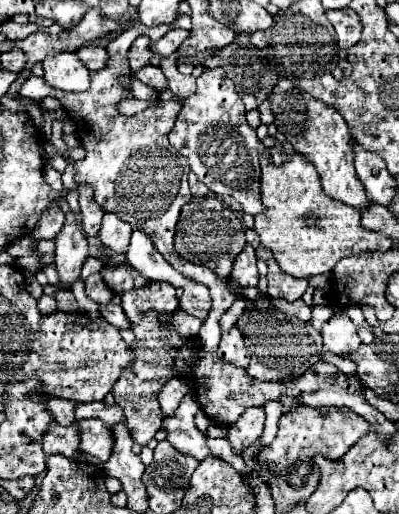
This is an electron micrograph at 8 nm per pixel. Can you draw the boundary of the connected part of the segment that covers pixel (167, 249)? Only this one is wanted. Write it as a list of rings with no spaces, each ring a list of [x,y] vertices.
[[[110,56],[106,68],[90,74],[90,88],[86,92],[62,92],[44,82],[44,78],[30,76],[20,86],[20,96],[42,100],[42,94],[50,94],[62,102],[62,108],[68,112],[70,120],[78,126],[76,134],[86,148],[86,158],[76,162],[76,182],[88,182],[94,188],[94,200],[116,214],[120,220],[128,222],[132,230],[146,232],[154,248],[164,256],[164,260],[174,266],[180,274],[190,280],[196,280],[210,288],[212,308],[208,318],[202,322],[200,340],[205,352],[215,352],[221,339],[220,316],[230,308],[240,294],[234,294],[228,288],[228,280],[218,278],[214,272],[208,272],[206,266],[190,264],[182,260],[182,256],[174,250],[174,228],[184,204],[192,200],[188,188],[188,162],[178,150],[168,142],[168,132],[180,112],[180,104],[174,100],[158,102],[156,106],[148,106],[144,112],[134,116],[122,116],[118,112],[118,102],[124,98],[132,98],[132,92],[120,86],[122,74],[130,74],[128,60],[124,56]]]

